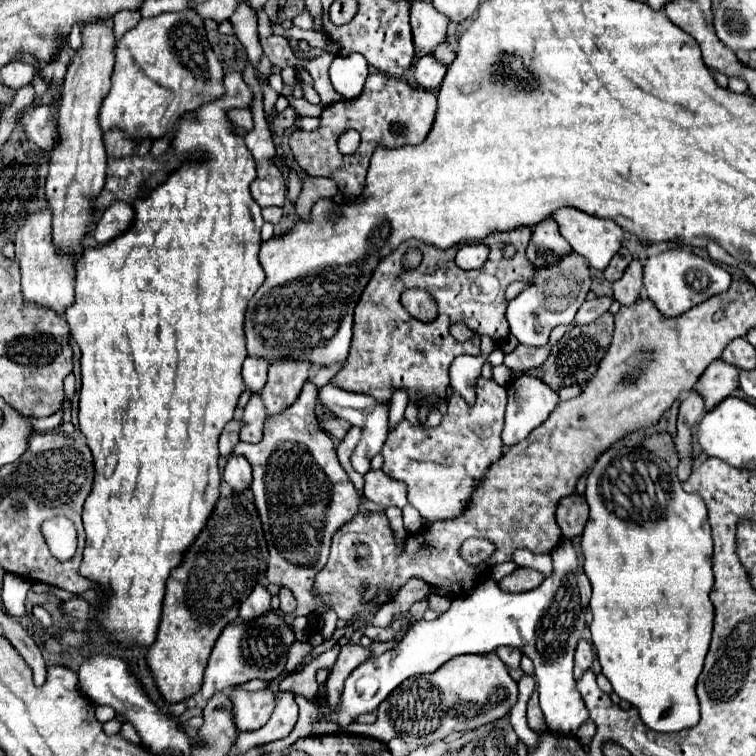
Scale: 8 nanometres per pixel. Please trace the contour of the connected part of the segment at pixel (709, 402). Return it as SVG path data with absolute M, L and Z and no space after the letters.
M721 358L711 362L707 370L695 384L695 390L705 398L705 408L719 404L723 398L731 396L739 386L739 368L723 362Z

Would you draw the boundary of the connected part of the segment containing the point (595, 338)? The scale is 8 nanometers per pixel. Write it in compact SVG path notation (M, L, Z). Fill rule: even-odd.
M605 312L599 320L585 324L585 326L573 326L549 352L547 360L537 366L531 368L527 374L543 378L543 382L547 382L553 390L559 390L561 386L571 386L571 384L581 384L587 382L587 378L597 370L599 360L603 358L609 342L611 342L611 334L613 334L613 314Z

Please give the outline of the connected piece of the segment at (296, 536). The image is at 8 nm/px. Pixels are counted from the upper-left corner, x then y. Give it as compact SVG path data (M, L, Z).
M305 384L301 390L301 396L293 406L283 410L283 414L269 416L265 422L263 438L257 444L239 442L233 452L243 454L249 458L249 464L253 466L253 482L251 492L255 498L255 506L259 510L263 532L269 546L269 564L267 564L267 580L279 586L287 586L295 598L297 598L297 614L309 616L311 610L319 606L319 602L313 598L311 588L313 580L319 568L327 562L329 556L329 544L331 536L349 522L357 510L359 510L359 496L347 476L347 472L341 468L335 444L333 440L319 428L317 416L315 416L315 404L317 404L317 388L313 384Z

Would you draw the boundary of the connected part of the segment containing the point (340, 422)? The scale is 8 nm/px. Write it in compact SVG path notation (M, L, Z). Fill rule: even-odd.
M329 418L329 420L321 422L321 426L323 426L329 434L333 434L335 438L339 438L339 440L343 440L345 434L349 432L349 428L351 428L351 424L349 424L347 420L343 420L343 418Z

